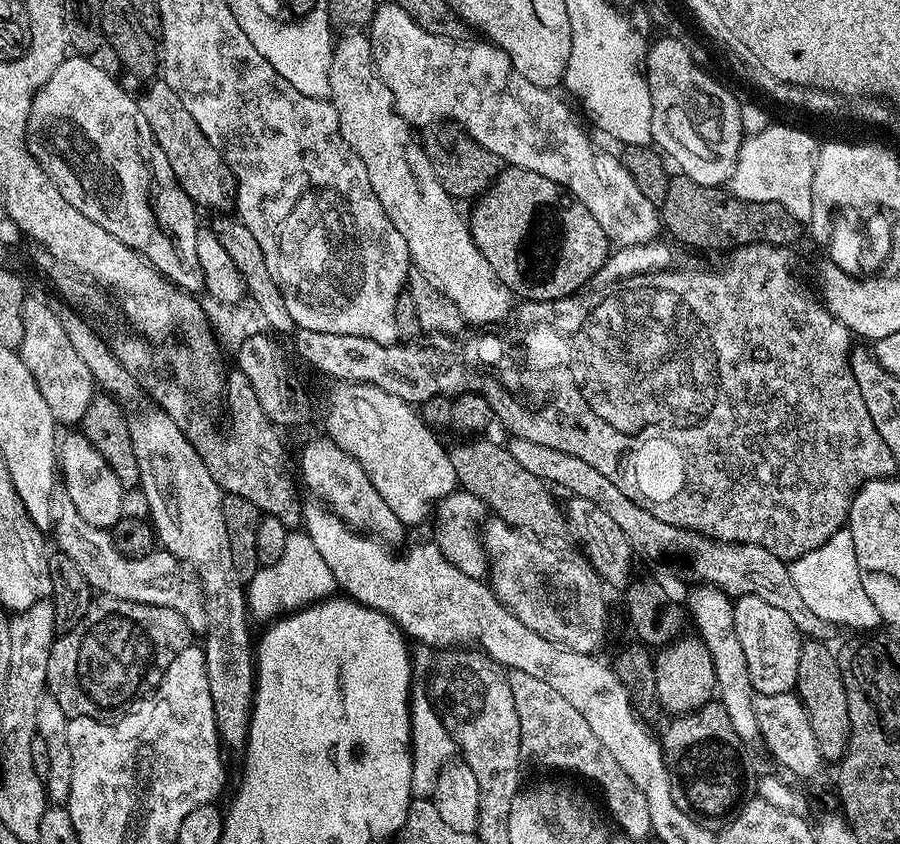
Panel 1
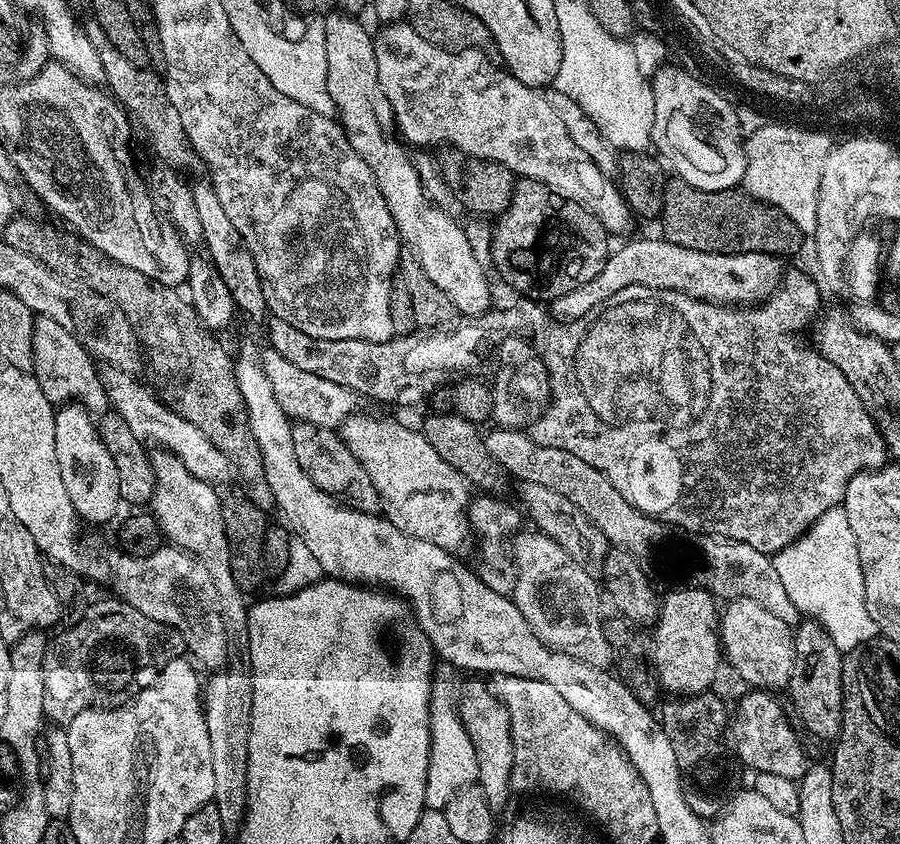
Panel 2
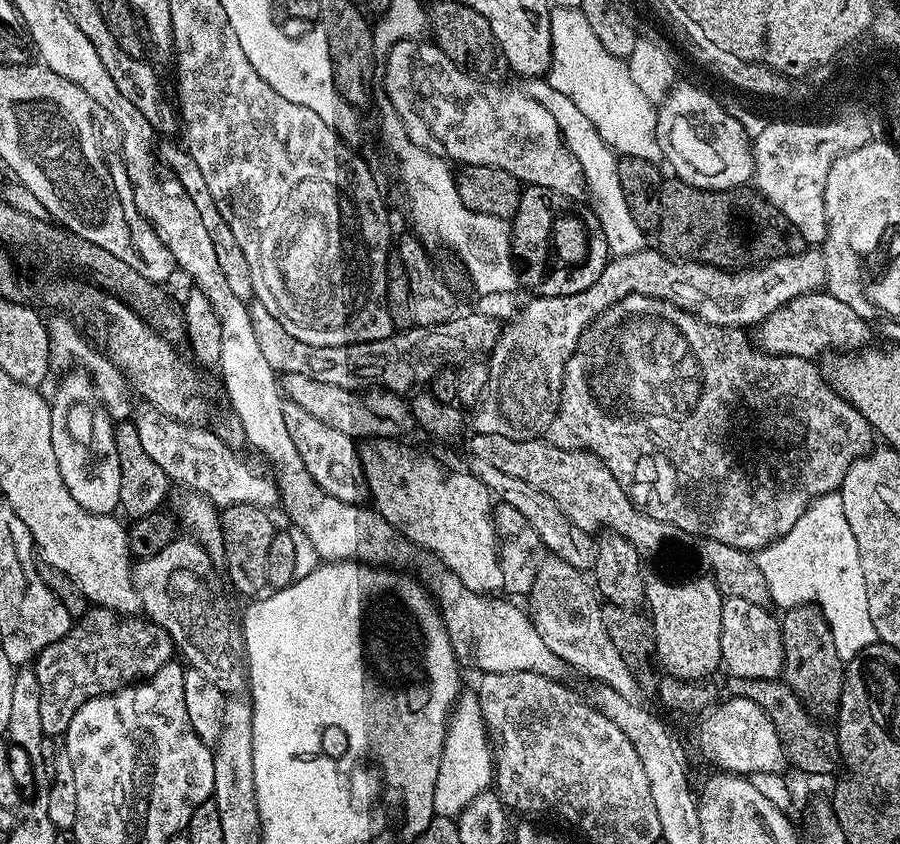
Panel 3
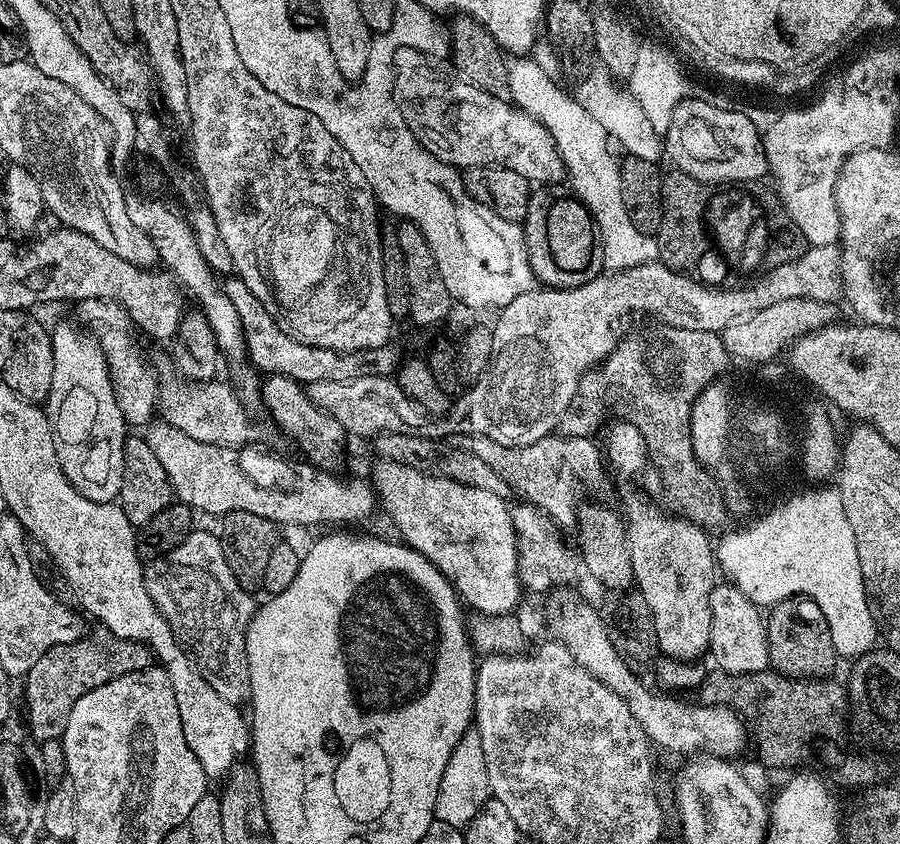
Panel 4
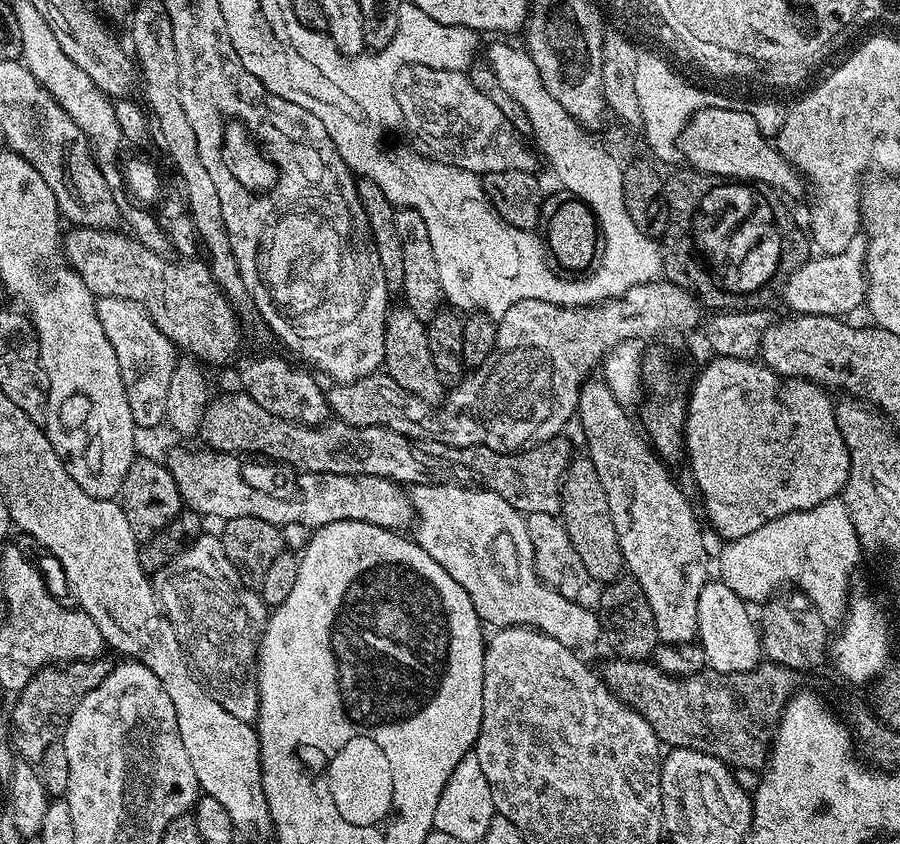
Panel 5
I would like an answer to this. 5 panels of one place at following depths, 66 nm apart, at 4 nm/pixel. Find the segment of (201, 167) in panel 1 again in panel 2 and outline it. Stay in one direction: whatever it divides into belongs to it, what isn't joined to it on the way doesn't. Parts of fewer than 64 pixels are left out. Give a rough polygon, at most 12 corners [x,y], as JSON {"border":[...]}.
{"border":[[92,22],[107,91],[148,131],[159,163],[197,163],[161,73],[122,58]]}

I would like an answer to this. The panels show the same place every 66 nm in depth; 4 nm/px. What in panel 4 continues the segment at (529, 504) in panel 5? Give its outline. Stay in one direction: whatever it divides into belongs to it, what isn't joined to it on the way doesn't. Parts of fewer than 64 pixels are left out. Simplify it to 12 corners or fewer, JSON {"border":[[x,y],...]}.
{"border":[[478,436],[471,451],[521,501],[575,523],[608,468],[591,437],[521,448]]}

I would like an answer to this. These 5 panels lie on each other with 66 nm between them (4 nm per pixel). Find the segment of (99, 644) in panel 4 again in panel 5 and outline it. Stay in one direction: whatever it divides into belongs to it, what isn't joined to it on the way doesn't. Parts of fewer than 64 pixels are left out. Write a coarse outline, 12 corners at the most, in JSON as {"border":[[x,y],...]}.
{"border":[[104,658],[41,668],[15,697],[15,755],[39,765],[63,741]]}

